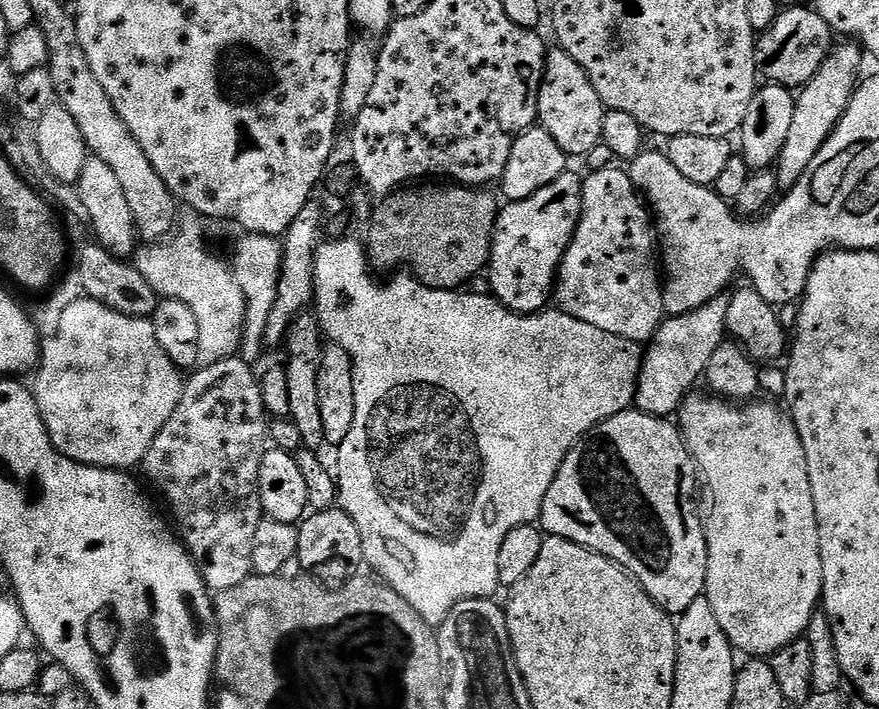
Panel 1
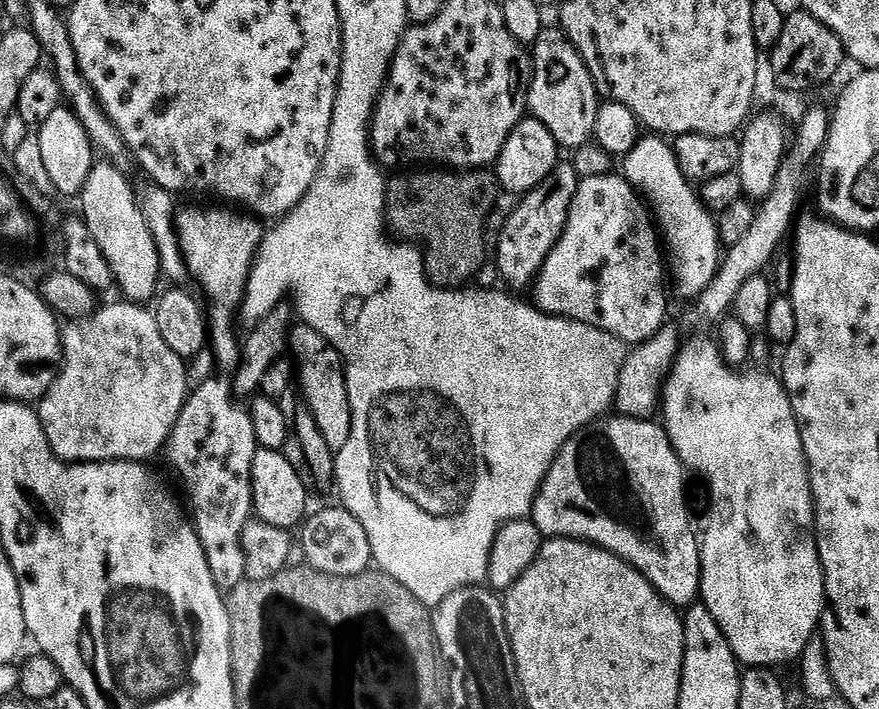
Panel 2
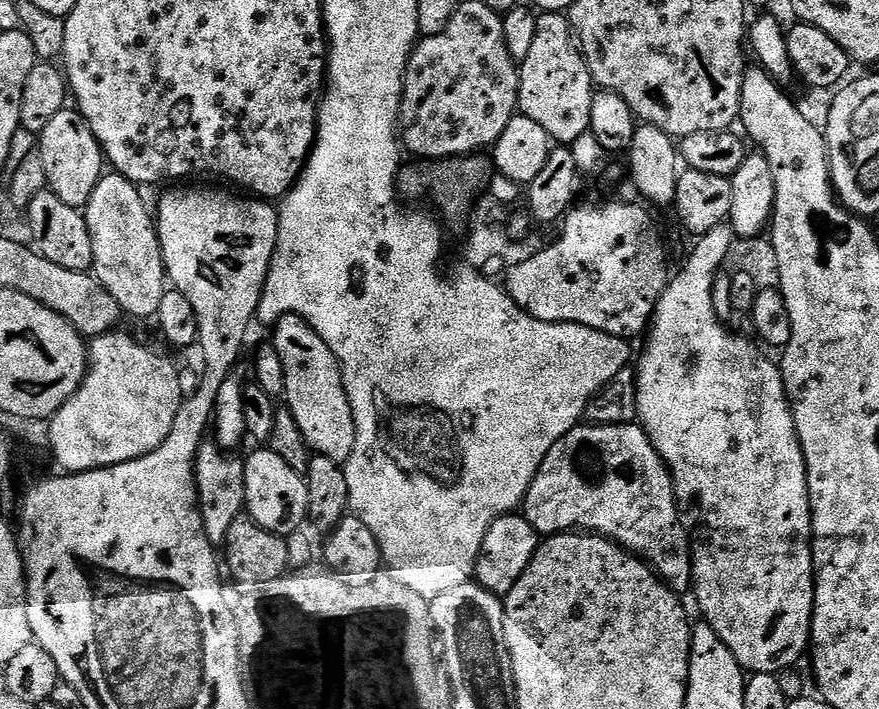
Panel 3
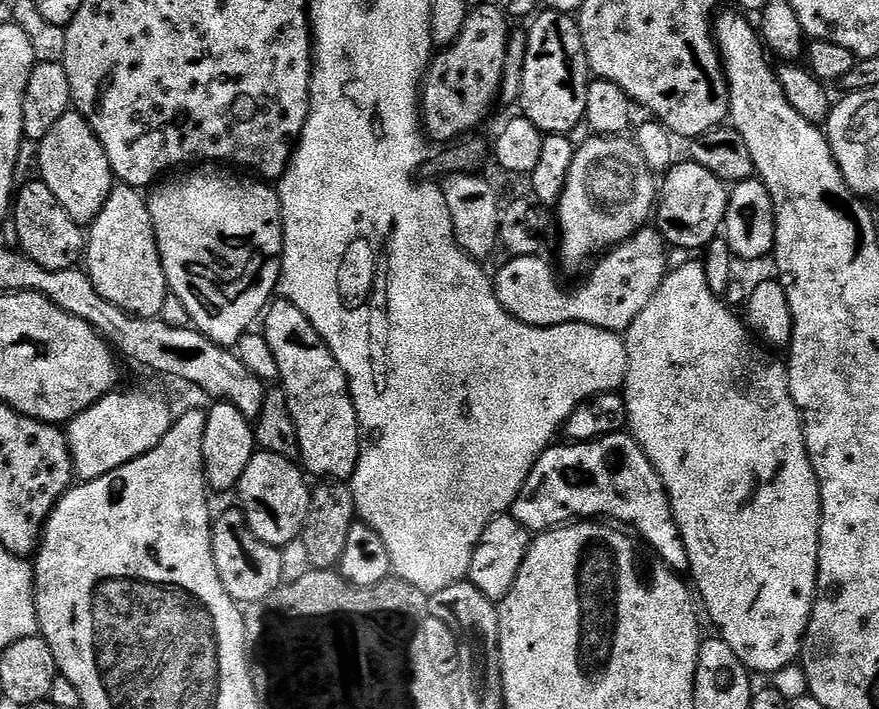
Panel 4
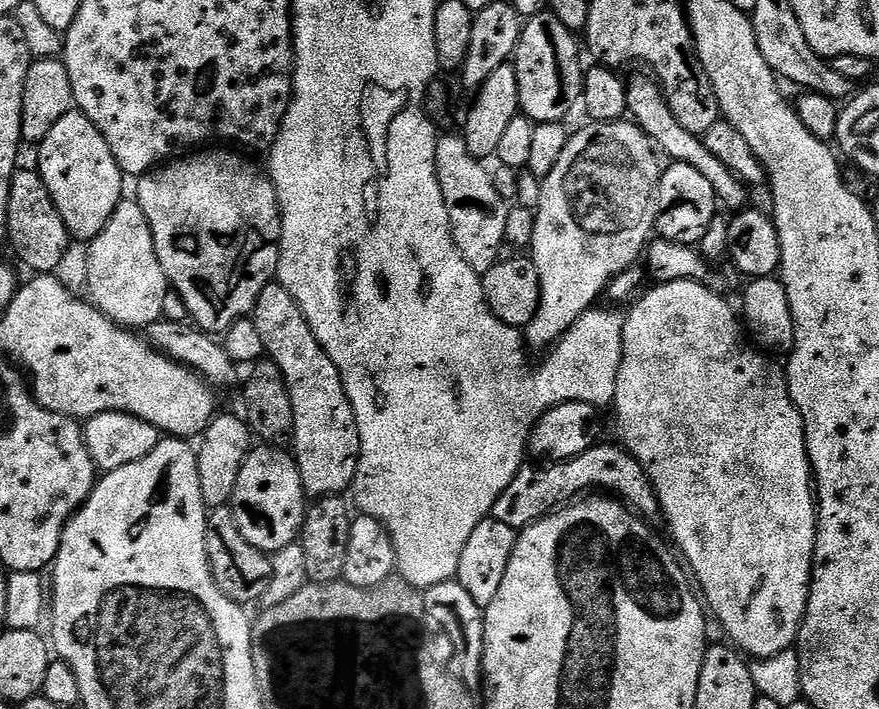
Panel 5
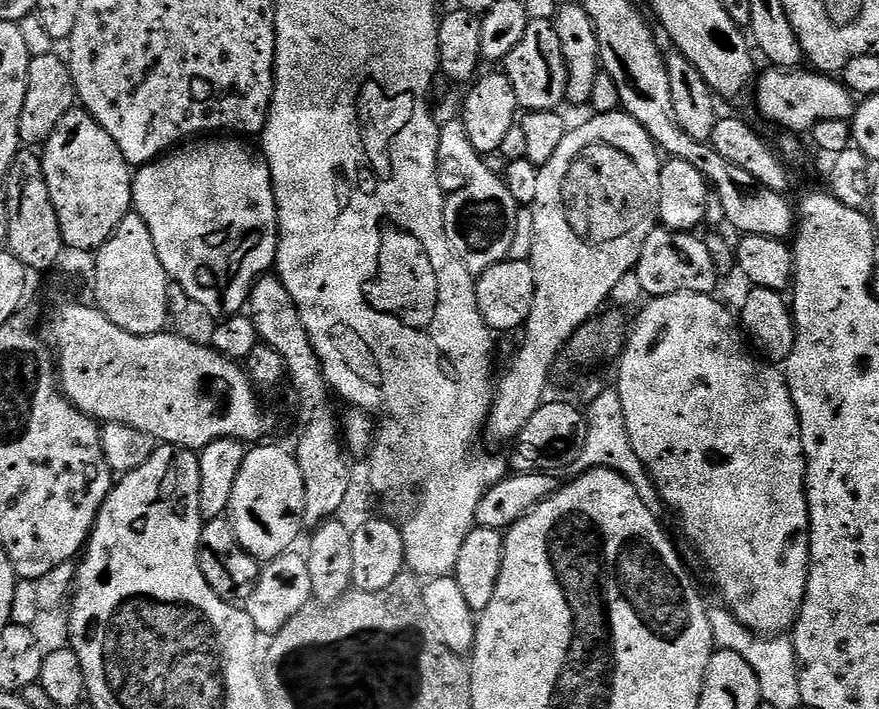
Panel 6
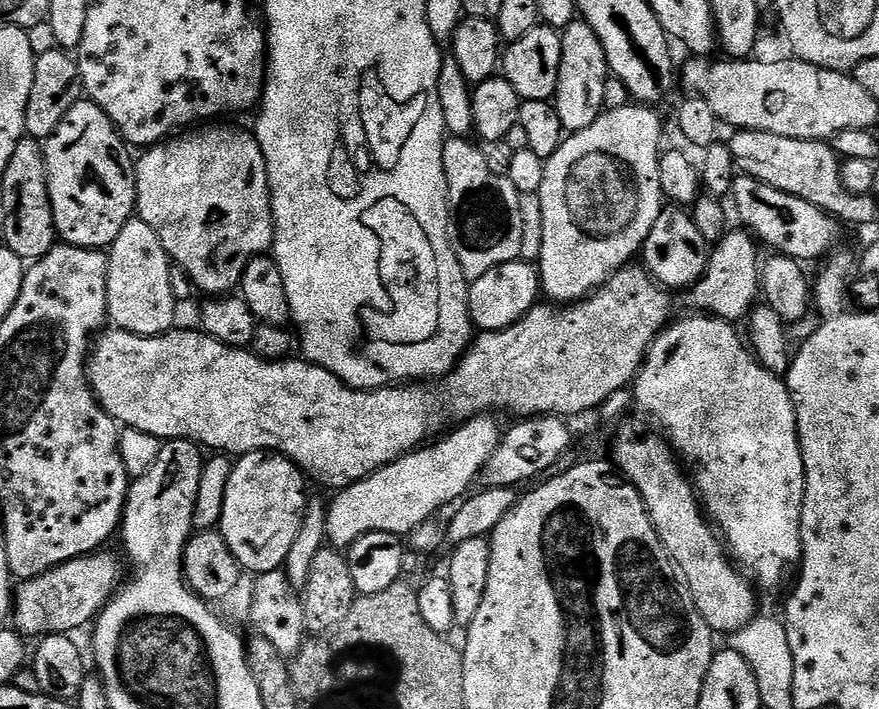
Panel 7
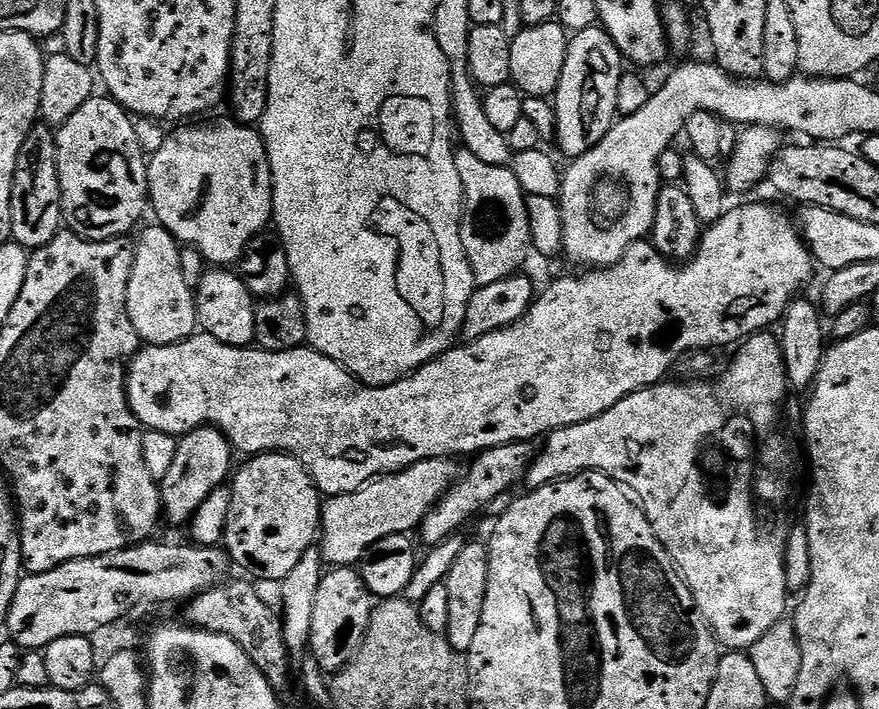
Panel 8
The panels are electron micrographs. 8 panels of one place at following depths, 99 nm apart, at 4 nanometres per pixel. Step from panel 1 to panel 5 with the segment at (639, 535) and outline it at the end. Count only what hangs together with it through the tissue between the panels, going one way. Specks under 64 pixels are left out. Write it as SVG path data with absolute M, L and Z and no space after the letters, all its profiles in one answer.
M597 442L582 454L569 460L529 463L521 468L514 482L510 482L506 490L502 490L498 502L494 502L492 507L491 519L506 522L506 526L523 530L534 521L541 520L549 512L555 512L557 508L575 501L589 490L603 490L619 498L641 517L659 517L660 500L656 497L650 478L646 478L646 470L642 470L640 463L629 454L627 448L619 443L616 444Z

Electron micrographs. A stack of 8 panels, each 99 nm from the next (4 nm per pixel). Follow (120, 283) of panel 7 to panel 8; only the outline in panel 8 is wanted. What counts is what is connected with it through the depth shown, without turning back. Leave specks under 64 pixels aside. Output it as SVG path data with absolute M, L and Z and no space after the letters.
M151 226L130 252L128 283L124 286L122 312L129 329L145 345L166 346L187 340L197 331L194 292L180 270L177 241L165 228Z

